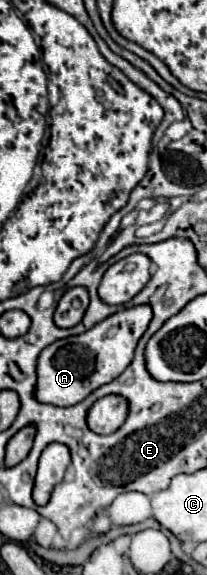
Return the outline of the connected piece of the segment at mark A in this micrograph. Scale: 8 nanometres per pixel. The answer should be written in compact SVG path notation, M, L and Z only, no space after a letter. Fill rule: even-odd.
M148 304L132 306L108 316L106 320L102 320L100 324L96 324L80 336L70 336L52 342L48 348L42 350L38 358L36 398L44 404L74 406L102 384L108 384L114 378L118 378L130 366L138 340L148 330L152 316L154 314Z

